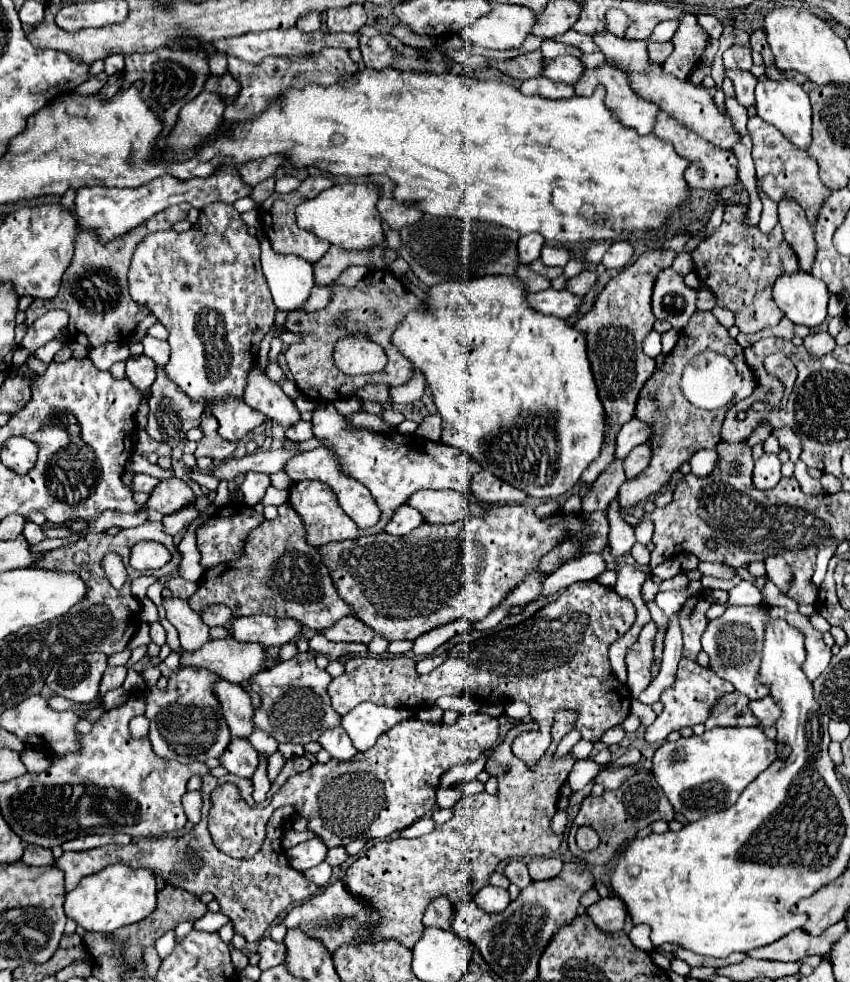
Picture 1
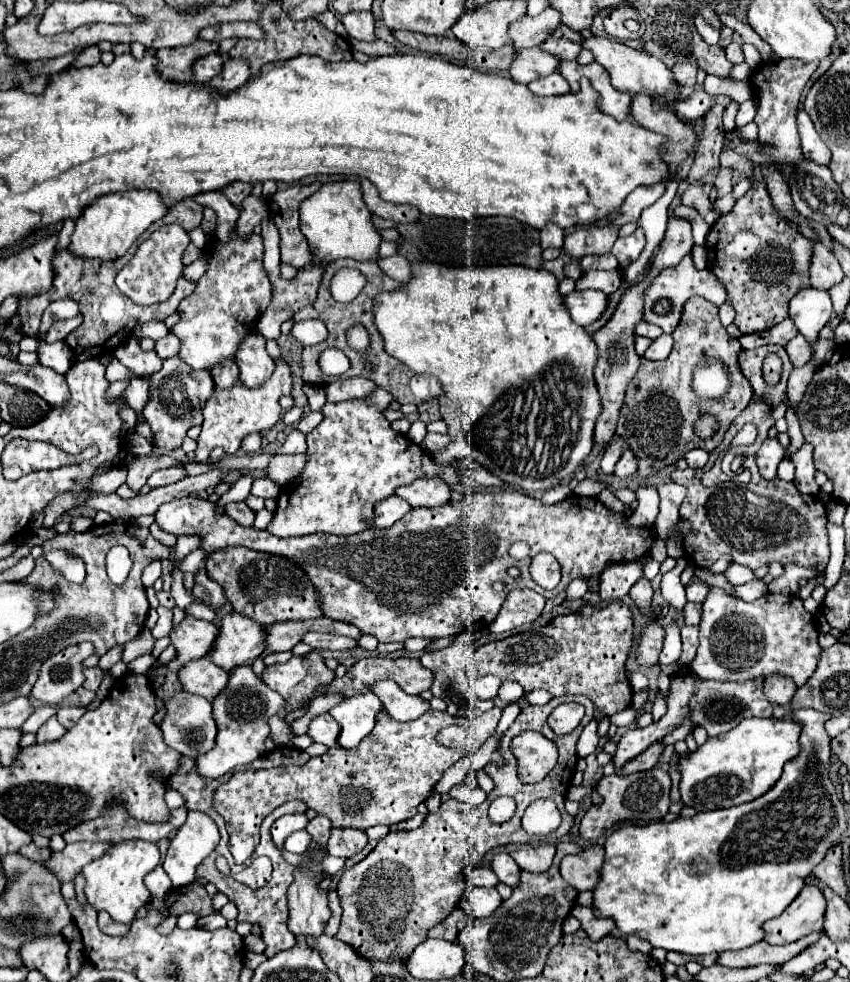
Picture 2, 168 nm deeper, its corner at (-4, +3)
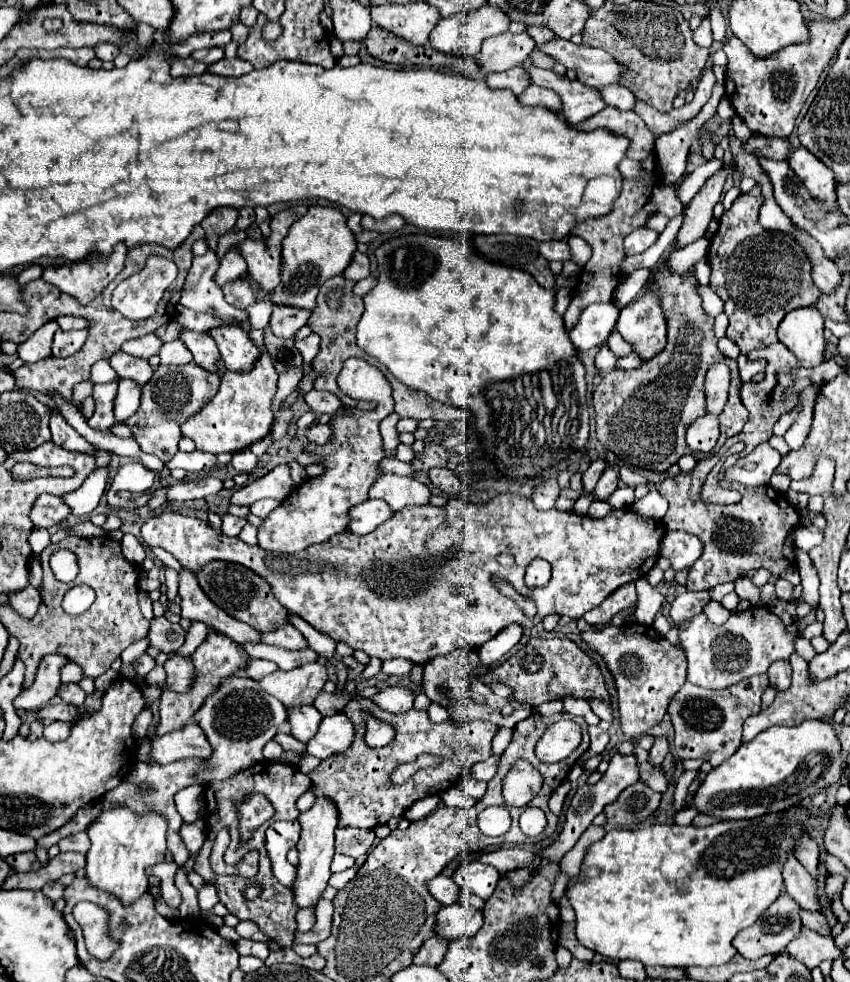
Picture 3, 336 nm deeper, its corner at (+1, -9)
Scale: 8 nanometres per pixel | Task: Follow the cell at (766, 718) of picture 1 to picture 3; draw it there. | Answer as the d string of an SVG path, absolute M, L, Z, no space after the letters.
M773 663L767 671L769 685L777 691L785 691L791 687L791 665L789 663Z

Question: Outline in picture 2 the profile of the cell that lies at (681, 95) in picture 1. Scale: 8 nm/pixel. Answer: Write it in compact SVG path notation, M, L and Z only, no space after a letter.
M588 37L582 41L584 49L590 49L594 55L594 61L600 63L608 75L610 75L610 83L612 87L620 89L620 91L630 91L630 93L660 93L672 101L676 101L680 97L680 85L674 81L674 75L668 67L664 67L664 63L656 57L648 57L644 51L632 49L624 43L618 43L614 39L608 37Z

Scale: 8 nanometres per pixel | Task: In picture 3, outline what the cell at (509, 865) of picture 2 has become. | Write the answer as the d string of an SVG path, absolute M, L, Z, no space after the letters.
M473 861L469 865L459 865L459 869L453 875L453 881L461 889L469 889L471 893L489 899L497 887L501 873L495 867L489 867L487 863Z

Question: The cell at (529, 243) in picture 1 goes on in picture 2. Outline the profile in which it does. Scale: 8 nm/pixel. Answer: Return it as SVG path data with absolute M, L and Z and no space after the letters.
M550 223L548 227L544 227L540 231L540 245L542 249L548 249L548 247L562 247L564 245L564 229L558 227L556 223Z

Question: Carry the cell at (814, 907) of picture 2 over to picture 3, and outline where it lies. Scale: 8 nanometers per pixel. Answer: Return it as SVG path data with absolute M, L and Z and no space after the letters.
M783 893L783 895L775 901L775 905L771 905L771 907L759 917L759 923L755 923L755 925L739 931L739 935L733 939L733 943L735 943L735 949L737 949L745 959L759 959L759 957L769 955L769 953L777 955L777 953L783 953L783 951L787 949L787 945L789 945L795 937L799 937L801 927L803 927L803 923L801 923L801 907L799 907L799 903L795 903L795 899L791 899L787 893Z

